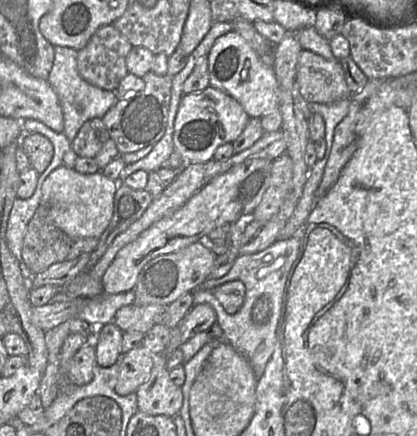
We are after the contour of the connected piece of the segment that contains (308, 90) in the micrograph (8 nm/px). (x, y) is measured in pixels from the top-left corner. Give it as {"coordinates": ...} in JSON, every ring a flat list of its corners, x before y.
{"coordinates":[[304,49,298,58,295,83,299,94,310,103,333,103,352,94,337,58,327,60]]}

